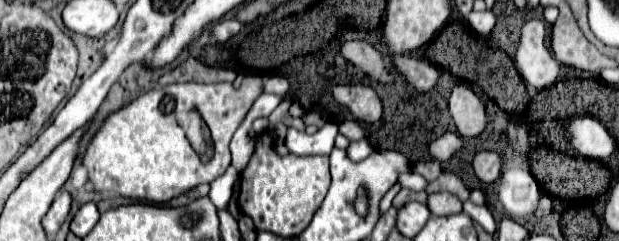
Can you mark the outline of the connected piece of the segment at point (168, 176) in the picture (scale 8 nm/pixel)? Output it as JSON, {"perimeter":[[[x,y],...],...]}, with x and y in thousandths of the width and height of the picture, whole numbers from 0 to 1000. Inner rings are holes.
{"perimeter":[[[397,315],[388,365],[378,365],[372,340],[352,340],[352,349],[275,349],[265,365],[249,365],[229,398],[223,398],[213,432],[194,448],[187,473],[171,490],[168,523],[155,548],[149,589],[142,598],[142,622],[132,656],[136,689],[142,697],[142,730],[155,780],[155,797],[187,797],[200,822],[223,822],[223,830],[242,830],[265,846],[320,763],[339,763],[352,730],[365,714],[372,689],[372,581],[381,531],[391,515],[394,473],[407,448],[410,415],[426,382],[426,324],[423,315]],[[320,456],[323,481],[330,490],[342,589],[346,589],[346,647],[336,672],[326,672],[323,647],[313,631],[310,598],[300,573],[297,531],[288,515],[288,465],[307,465]]]}

